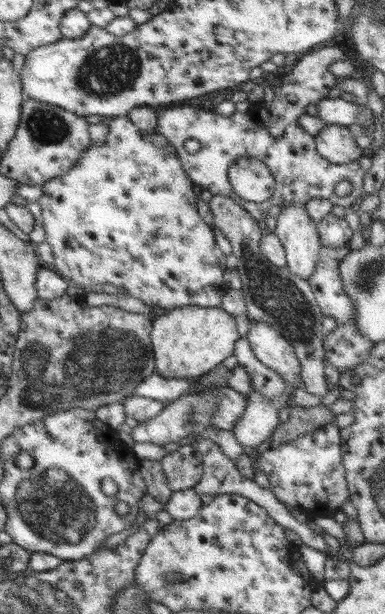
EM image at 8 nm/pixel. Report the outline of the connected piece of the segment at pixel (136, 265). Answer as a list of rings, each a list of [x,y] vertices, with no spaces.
[[[126,116],[113,117],[108,126],[105,141],[101,145],[90,145],[80,157],[80,160],[66,174],[53,178],[43,184],[44,196],[40,198],[39,204],[42,208],[41,217],[46,229],[47,242],[51,245],[54,260],[52,266],[62,278],[68,278],[84,286],[89,291],[93,286],[104,286],[112,284],[117,288],[119,294],[128,294],[143,300],[148,306],[159,306],[172,310],[178,307],[196,305],[203,307],[220,308],[223,305],[223,298],[229,288],[216,288],[224,286],[224,274],[226,274],[226,254],[218,248],[214,240],[214,232],[210,226],[202,220],[198,214],[197,185],[192,182],[187,170],[183,166],[181,158],[177,155],[175,146],[158,130],[146,134],[141,131]]]

